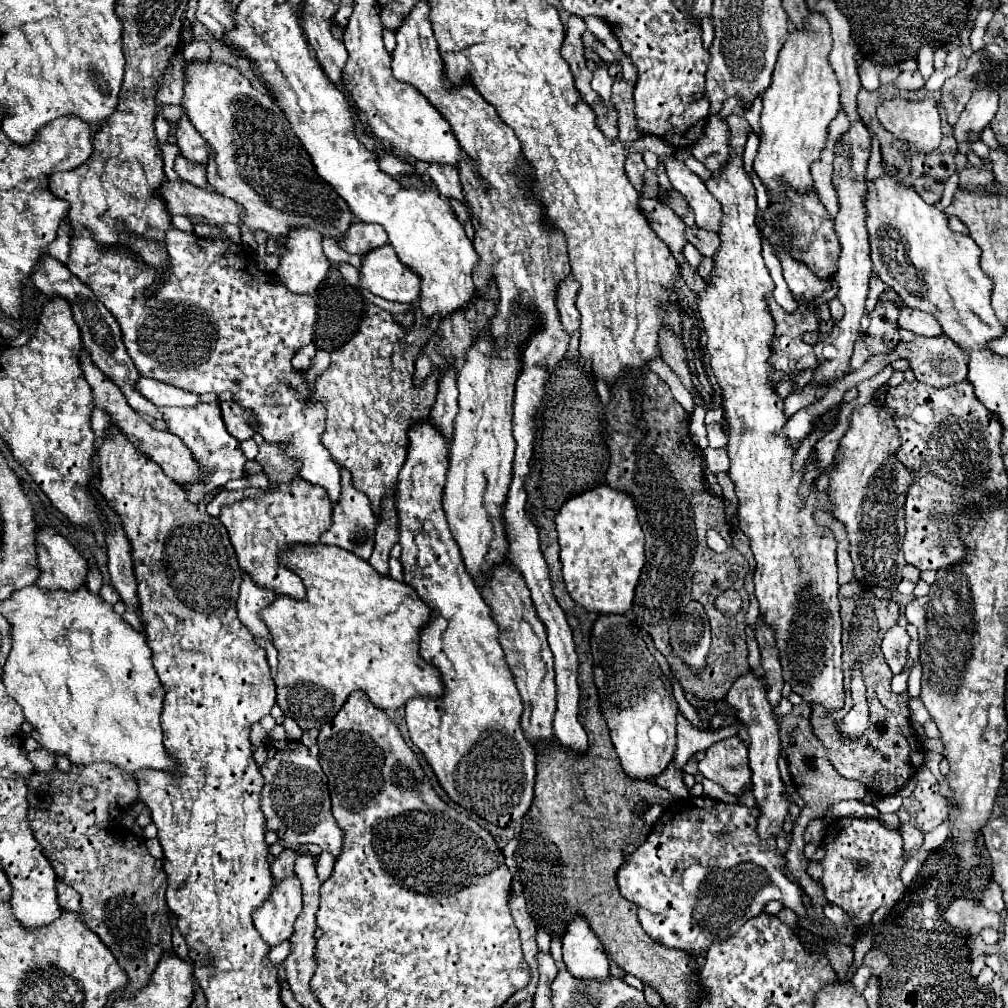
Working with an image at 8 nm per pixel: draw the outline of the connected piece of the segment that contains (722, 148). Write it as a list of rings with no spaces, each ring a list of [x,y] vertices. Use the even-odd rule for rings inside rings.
[[[710,116],[706,120],[706,132],[700,140],[690,144],[690,152],[710,172],[718,172],[728,158],[728,136],[728,124],[718,116]]]

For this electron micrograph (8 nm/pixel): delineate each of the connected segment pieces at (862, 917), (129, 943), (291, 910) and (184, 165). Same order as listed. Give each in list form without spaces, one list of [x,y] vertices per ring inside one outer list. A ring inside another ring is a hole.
[[[838,818],[834,822],[830,822],[826,826],[826,838],[824,838],[824,846],[826,846],[826,856],[822,860],[822,868],[824,874],[820,878],[822,886],[824,886],[824,896],[830,904],[840,906],[850,918],[852,918],[852,926],[860,928],[860,926],[868,926],[870,918],[874,914],[876,908],[888,904],[894,906],[902,896],[904,896],[904,884],[900,882],[898,874],[904,866],[904,848],[902,848],[902,836],[898,830],[888,830],[886,826],[882,826],[878,820],[858,820],[858,818]],[[858,860],[868,860],[868,868],[856,870],[854,864]]]
[[[94,762],[86,766],[72,764],[68,772],[60,772],[58,768],[52,768],[50,772],[34,770],[30,776],[26,776],[26,786],[30,828],[36,840],[44,846],[44,854],[50,858],[58,880],[72,886],[82,896],[82,920],[110,948],[120,968],[130,976],[132,984],[142,988],[150,980],[150,974],[154,972],[164,950],[172,950],[172,926],[166,912],[166,872],[162,870],[162,860],[156,860],[148,854],[146,840],[142,836],[122,832],[116,826],[116,820],[110,816],[110,810],[126,810],[128,804],[138,798],[138,786],[134,778],[110,762]],[[82,786],[92,786],[96,790],[96,798],[86,802],[80,796]]]
[[[298,876],[274,882],[268,900],[252,912],[252,922],[260,936],[270,944],[284,942],[294,932],[294,920],[302,910],[302,892]]]
[[[180,154],[180,156],[176,158],[176,162],[174,162],[174,172],[176,172],[182,180],[186,180],[186,182],[190,182],[190,184],[194,184],[194,186],[208,188],[204,164],[192,162],[192,160],[188,160],[188,158],[184,158],[184,156]]]

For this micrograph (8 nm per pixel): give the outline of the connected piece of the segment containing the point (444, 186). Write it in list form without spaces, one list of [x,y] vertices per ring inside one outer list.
[[[430,162],[428,174],[430,174],[432,182],[436,184],[436,188],[440,190],[442,196],[452,196],[452,198],[458,198],[458,200],[466,202],[464,196],[462,196],[462,188],[460,188],[460,180],[458,180],[458,170],[456,170],[456,166]]]

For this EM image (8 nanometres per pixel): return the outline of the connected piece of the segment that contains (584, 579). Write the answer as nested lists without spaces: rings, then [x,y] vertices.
[[[602,484],[562,504],[554,522],[564,584],[570,596],[580,606],[600,614],[624,614],[630,610],[630,600],[644,566],[644,532],[638,524],[632,498]]]

